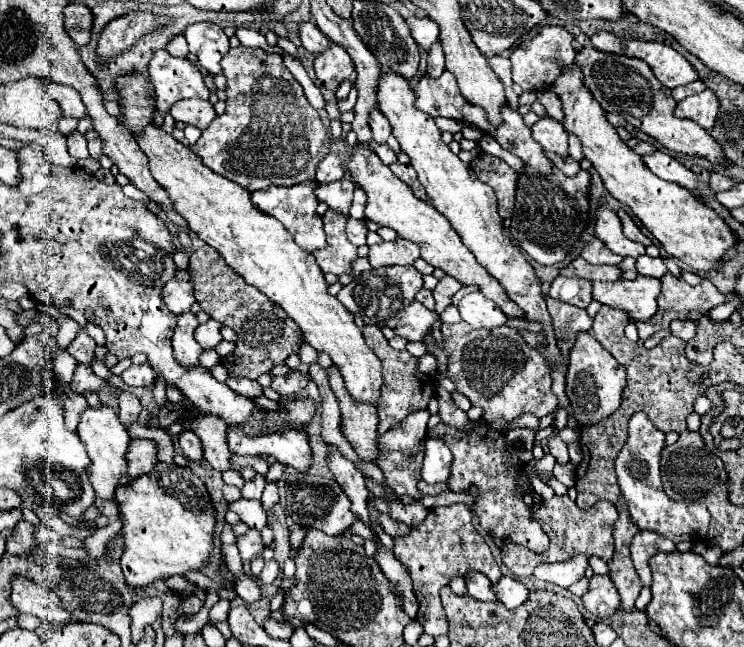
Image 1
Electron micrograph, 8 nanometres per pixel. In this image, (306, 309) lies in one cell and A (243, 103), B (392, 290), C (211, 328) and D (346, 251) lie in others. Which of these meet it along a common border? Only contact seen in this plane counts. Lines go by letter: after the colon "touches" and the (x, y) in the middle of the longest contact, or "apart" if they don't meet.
A: touches (216, 172)
B: touches (345, 306)
C: apart
D: touches (317, 263)

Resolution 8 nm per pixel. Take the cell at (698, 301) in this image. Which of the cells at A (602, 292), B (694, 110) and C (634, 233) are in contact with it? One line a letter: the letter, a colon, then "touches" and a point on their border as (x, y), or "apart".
A: touches (656, 304)
B: apart
C: apart

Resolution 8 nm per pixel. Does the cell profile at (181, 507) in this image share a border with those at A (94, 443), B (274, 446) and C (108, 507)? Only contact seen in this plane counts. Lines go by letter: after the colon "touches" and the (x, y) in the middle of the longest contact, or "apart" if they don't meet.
A: touches (115, 490)
B: apart
C: touches (117, 508)

